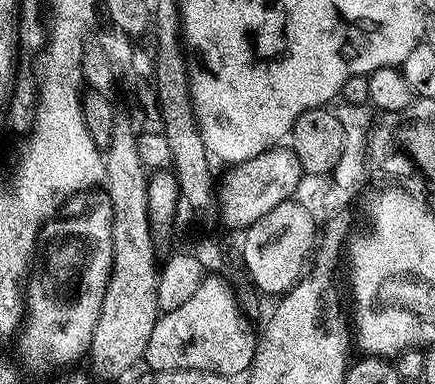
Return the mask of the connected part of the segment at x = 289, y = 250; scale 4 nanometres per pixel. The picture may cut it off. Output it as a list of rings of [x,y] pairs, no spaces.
[[[287,201],[276,205],[276,209],[264,213],[260,221],[245,228],[240,254],[245,274],[263,296],[281,297],[293,287],[299,275],[299,263],[306,247],[312,241],[316,224],[315,212],[310,212],[302,203]]]

